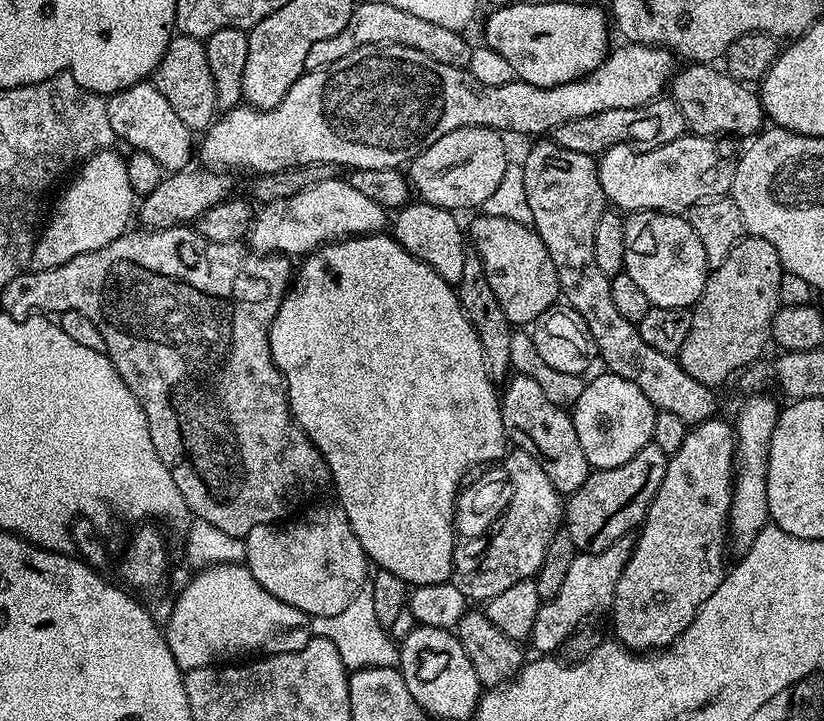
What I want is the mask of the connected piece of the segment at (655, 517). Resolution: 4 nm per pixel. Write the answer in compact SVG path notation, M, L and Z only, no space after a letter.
M713 418L701 424L691 425L686 434L686 438L682 441L682 446L678 446L676 453L668 457L666 478L662 478L662 486L658 486L658 490L650 502L648 512L644 515L644 523L640 525L638 535L635 537L630 558L626 562L626 566L618 578L618 586L614 590L614 598L612 599L612 606L610 609L612 628L616 631L615 639L623 644L625 648L631 648L633 652L652 654L657 650L663 650L671 646L677 638L684 633L686 626L690 626L690 622L694 622L694 618L698 614L700 607L706 602L706 598L710 598L710 594L714 594L714 590L718 590L720 583L722 583L725 578L726 564L724 568L724 544L726 548L726 541L730 536L728 530L728 511L732 505L736 434L733 425L729 423L729 421L727 424L726 421L720 419L721 418Z

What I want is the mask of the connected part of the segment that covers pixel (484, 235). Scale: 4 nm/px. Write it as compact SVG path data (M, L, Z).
M483 214L476 215L472 225L467 225L466 232L470 237L471 247L482 258L482 266L486 270L486 282L490 282L490 290L494 290L494 298L498 298L502 314L506 314L506 318L513 326L531 326L543 312L553 308L561 299L554 262L550 262L550 254L535 228L522 222L514 222L505 216L494 218Z

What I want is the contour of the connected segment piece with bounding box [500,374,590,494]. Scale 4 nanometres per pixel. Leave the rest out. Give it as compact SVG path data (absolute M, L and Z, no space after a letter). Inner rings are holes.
M516 374L503 385L500 413L505 437L515 447L526 450L526 454L530 454L530 458L534 458L538 466L546 470L546 478L554 482L561 494L574 493L582 482L586 482L590 465L586 454L582 454L578 430L574 430L571 415L565 409L554 406L534 378Z

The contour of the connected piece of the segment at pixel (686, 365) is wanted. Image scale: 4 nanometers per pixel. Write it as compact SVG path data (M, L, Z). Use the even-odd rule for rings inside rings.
M745 235L733 246L721 265L709 271L700 299L691 309L690 334L686 334L686 342L682 342L682 350L678 353L682 370L686 370L690 378L698 378L698 382L709 386L717 386L726 383L732 375L735 377L755 365L752 363L763 354L764 347L770 344L772 320L781 307L778 282L783 273L778 250L774 250L770 242L750 235Z

